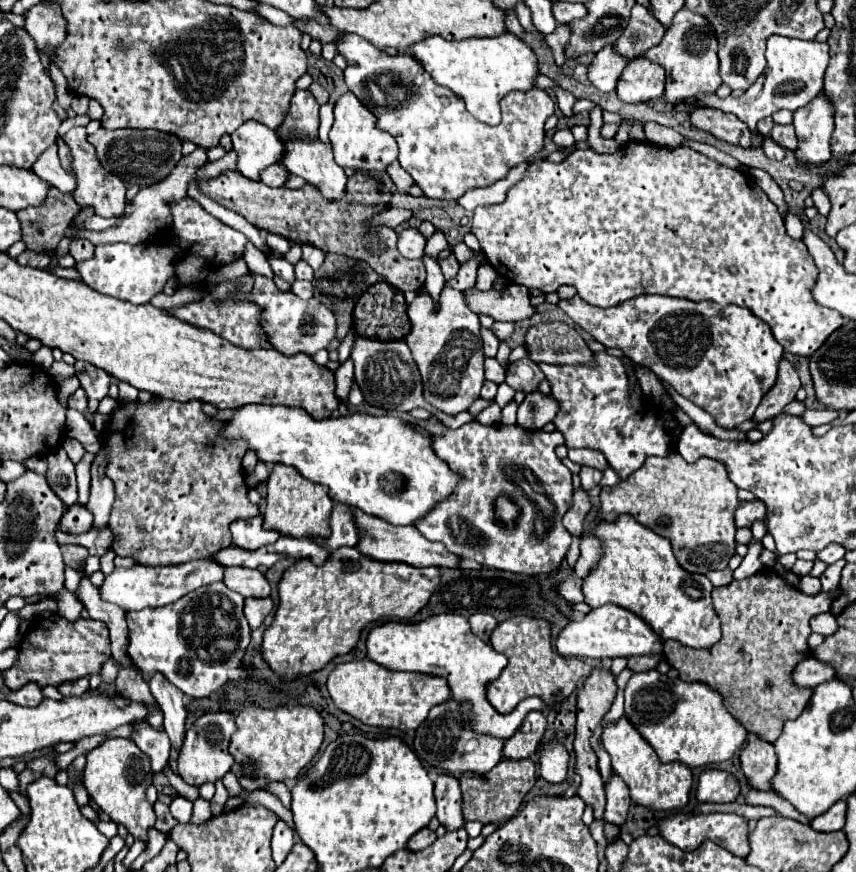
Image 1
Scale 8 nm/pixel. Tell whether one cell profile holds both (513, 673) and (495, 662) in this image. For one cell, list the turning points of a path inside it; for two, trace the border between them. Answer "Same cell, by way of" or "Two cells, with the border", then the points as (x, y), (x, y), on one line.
Two cells, with the border (490, 643), (494, 650), (501, 652), (507, 658), (507, 666), (502, 670), (500, 677), (487, 687), (488, 700), (495, 708)

